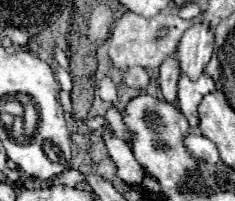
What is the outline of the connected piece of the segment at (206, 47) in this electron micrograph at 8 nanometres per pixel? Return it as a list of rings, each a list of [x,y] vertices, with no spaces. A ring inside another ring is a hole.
[[[196,22],[190,30],[184,32],[176,56],[180,60],[180,72],[196,80],[206,68],[212,56],[212,26],[208,22]]]

